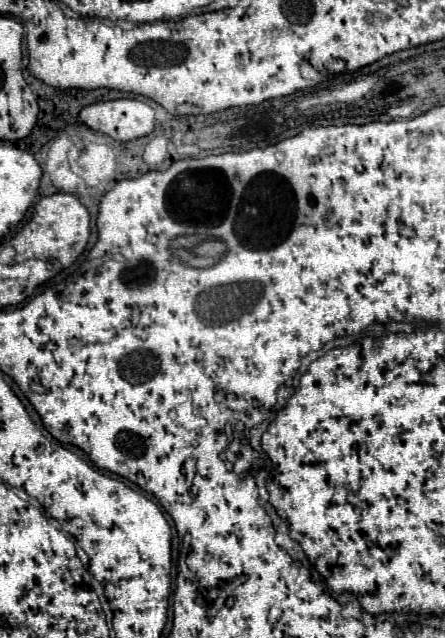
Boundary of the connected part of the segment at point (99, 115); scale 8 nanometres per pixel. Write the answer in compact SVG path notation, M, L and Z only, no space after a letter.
M121 98L85 106L79 118L89 128L103 132L119 142L143 138L155 126L153 108L135 98Z

